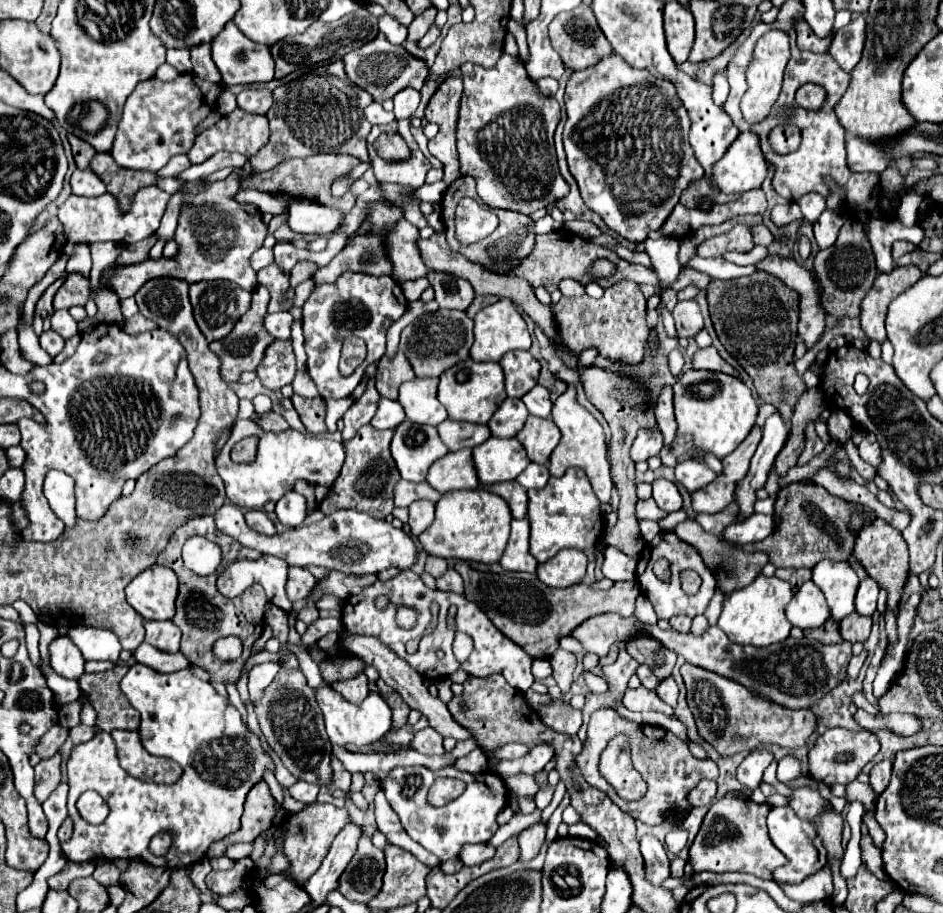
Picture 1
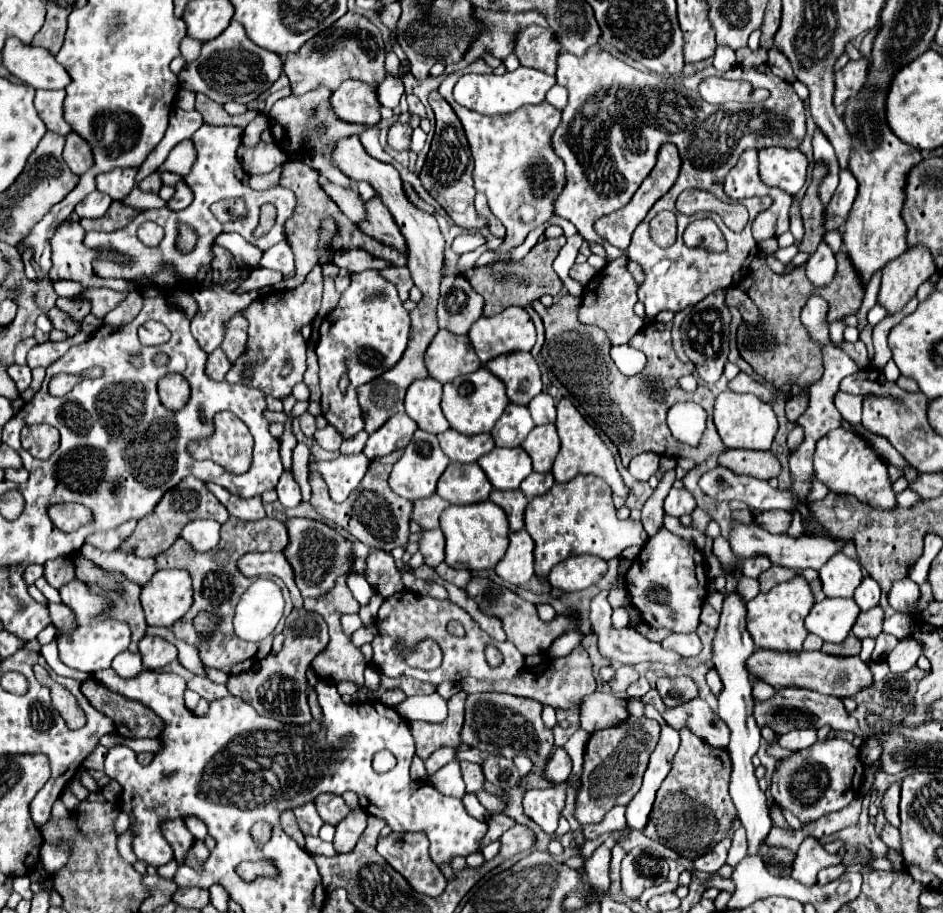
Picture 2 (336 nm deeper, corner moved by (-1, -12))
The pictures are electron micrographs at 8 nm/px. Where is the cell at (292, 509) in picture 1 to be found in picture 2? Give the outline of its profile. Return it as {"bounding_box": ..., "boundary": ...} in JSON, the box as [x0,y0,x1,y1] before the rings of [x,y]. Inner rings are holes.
{"bounding_box":[276,470,302,508],"boundary":[[[284,470],[280,480],[278,480],[278,486],[276,486],[276,492],[278,492],[278,500],[284,508],[294,508],[300,504],[302,496],[300,496],[300,486],[296,484],[294,480],[294,474],[292,470]]]}

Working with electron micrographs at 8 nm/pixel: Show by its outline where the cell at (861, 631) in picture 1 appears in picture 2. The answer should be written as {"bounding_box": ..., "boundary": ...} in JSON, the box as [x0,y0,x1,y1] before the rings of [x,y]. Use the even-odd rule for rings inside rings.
{"bounding_box":[852,606,884,638],"boundary":[[[880,606],[870,608],[868,612],[860,612],[852,634],[856,638],[876,638],[882,632],[882,620],[884,620],[884,610]]]}

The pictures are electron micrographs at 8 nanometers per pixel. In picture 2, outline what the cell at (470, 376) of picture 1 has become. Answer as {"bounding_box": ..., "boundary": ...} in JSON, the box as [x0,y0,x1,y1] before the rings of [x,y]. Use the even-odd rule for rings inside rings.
{"bounding_box":[442,368,508,434],"boundary":[[[480,368],[472,374],[458,376],[456,380],[444,384],[444,396],[442,396],[442,412],[446,420],[450,422],[450,428],[464,428],[462,434],[482,434],[490,432],[498,418],[502,416],[504,408],[508,406],[506,392],[502,382],[494,378],[486,368]]]}

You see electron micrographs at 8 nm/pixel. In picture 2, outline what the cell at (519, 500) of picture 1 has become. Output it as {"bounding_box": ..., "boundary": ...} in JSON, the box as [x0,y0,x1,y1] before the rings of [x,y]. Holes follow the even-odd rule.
{"bounding_box":[490,490,526,530],"boundary":[[[492,490],[490,500],[498,504],[510,522],[510,530],[522,530],[524,528],[524,510],[526,510],[526,496],[520,490]]]}

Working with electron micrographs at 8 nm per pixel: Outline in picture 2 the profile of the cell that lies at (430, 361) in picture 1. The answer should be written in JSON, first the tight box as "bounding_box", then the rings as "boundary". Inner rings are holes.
{"bounding_box":[426,330,482,384],"boundary":[[[440,330],[426,350],[426,368],[430,376],[438,378],[442,384],[462,374],[470,374],[480,366],[482,362],[478,360],[468,336],[456,336]]]}

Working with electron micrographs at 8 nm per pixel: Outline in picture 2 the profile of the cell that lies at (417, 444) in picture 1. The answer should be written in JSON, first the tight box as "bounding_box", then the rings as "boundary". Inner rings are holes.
{"bounding_box":[390,430,448,500],"boundary":[[[416,430],[414,432],[414,438],[412,442],[406,446],[402,458],[394,464],[394,470],[390,474],[390,488],[402,496],[402,498],[408,498],[408,500],[420,500],[420,498],[428,498],[430,494],[434,494],[436,490],[436,482],[438,478],[442,476],[442,472],[446,470],[448,466],[448,458],[446,454],[442,454],[440,446],[438,446],[438,438],[430,432],[422,432],[422,430]]]}

